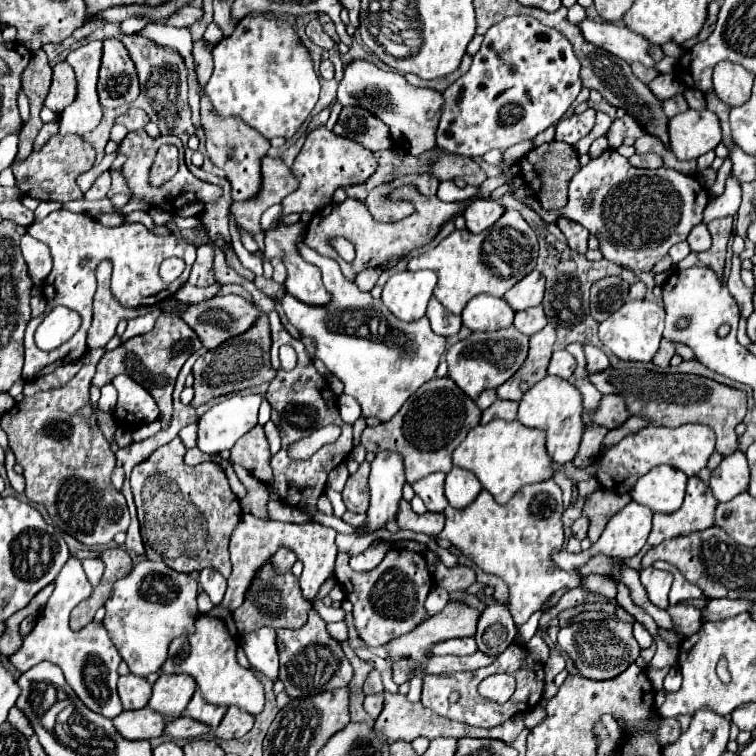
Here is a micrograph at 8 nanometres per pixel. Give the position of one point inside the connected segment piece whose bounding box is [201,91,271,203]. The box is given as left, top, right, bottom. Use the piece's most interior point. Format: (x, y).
(233, 146)

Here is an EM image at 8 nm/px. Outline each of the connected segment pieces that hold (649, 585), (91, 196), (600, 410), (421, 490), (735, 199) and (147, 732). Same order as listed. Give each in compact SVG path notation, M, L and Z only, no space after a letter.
M641 569L641 583L647 589L647 595L651 599L651 603L655 603L661 609L667 609L667 593L671 587L671 579L673 575L669 575L667 571L659 571L659 569Z
M103 173L103 175L93 183L93 187L85 193L85 199L89 199L89 201L99 201L99 199L103 199L103 197L107 195L109 187L111 187L111 175L109 175L109 173Z
M603 395L599 401L599 407L593 413L583 413L585 423L597 423L603 425L607 429L619 427L625 419L627 419L627 411L625 411L625 401L621 399L621 395Z
M433 473L427 475L425 479L413 483L413 491L423 499L425 507L429 511L445 511L449 505L445 495L443 495L443 483L445 483L445 473Z
M729 175L727 179L727 185L725 185L725 193L715 197L703 211L703 221L709 223L717 217L723 217L723 215L735 215L737 209L739 209L739 203L741 203L741 187L739 183Z
M145 707L139 711L123 711L117 719L113 719L113 725L125 739L153 739L163 733L165 719Z

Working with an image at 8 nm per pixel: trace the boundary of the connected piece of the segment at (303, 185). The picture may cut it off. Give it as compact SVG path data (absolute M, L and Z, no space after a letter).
M319 127L307 135L307 141L301 149L301 153L295 157L295 163L291 167L293 175L299 179L297 191L287 195L283 199L283 215L287 213L317 213L321 207L329 205L333 201L333 191L337 187L347 187L347 185L357 185L363 183L371 177L371 173L377 169L377 161L373 153L359 143L353 143L345 137L335 135L327 127Z

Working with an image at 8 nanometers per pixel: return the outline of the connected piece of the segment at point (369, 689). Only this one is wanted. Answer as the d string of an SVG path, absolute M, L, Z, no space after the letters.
M373 669L363 685L363 693L365 695L373 695L373 693L381 693L383 691L383 685L381 685L381 675L377 669Z

